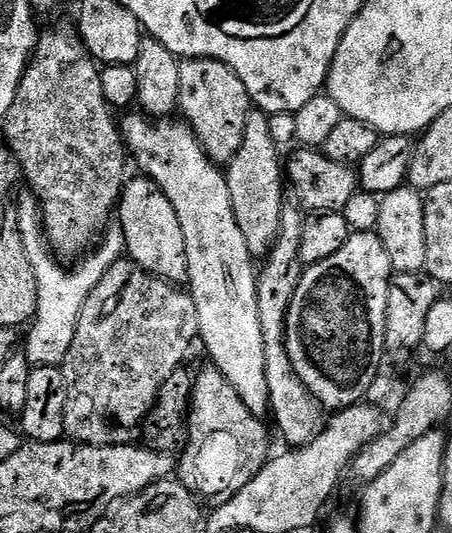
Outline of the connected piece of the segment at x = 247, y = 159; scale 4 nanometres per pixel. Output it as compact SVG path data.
M260 110L250 111L247 126L243 126L243 144L239 154L231 158L224 169L227 190L231 190L231 210L235 210L235 222L243 230L243 238L248 252L255 260L264 259L273 249L279 234L281 210L287 198L283 196L283 156L277 153L277 144L273 141L273 128L270 117Z

